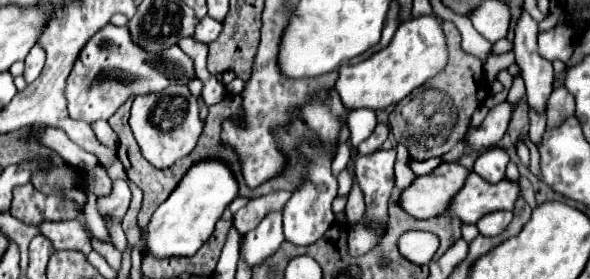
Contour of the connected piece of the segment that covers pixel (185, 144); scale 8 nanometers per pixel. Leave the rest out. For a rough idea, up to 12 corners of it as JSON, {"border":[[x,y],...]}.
{"border":[[168,86],[132,104],[142,156],[168,168],[202,134],[196,96]]}

